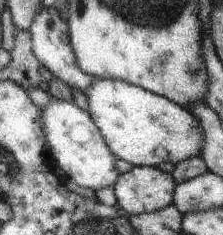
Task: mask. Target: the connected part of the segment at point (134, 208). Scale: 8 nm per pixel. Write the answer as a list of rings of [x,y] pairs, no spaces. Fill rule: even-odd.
[[[133,166],[116,179],[118,207],[127,215],[154,213],[173,203],[173,175],[152,166]]]

